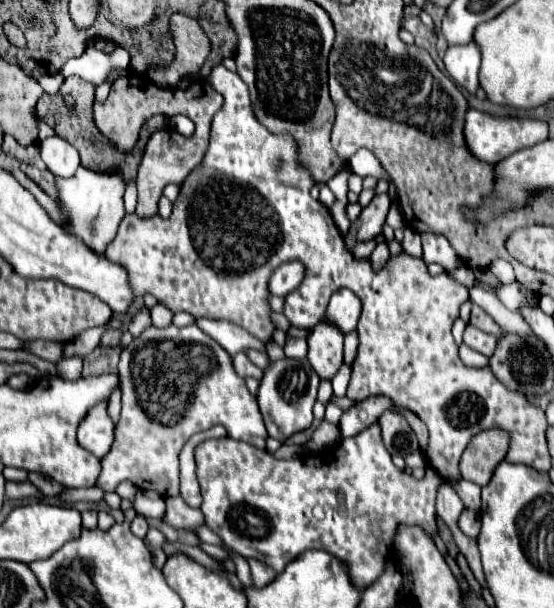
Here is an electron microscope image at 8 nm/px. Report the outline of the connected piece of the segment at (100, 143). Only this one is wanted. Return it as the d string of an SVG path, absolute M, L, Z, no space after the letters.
M70 76L70 78L64 80L64 84L62 84L62 88L60 88L60 94L72 94L72 96L74 96L74 100L76 100L74 110L70 112L70 110L66 108L62 96L48 96L48 98L46 98L46 94L44 94L44 96L38 100L38 104L36 104L38 118L44 120L50 128L54 128L54 132L56 132L60 138L64 138L66 142L70 142L70 144L80 152L80 158L82 158L82 166L84 166L84 168L90 168L90 170L102 172L102 174L116 174L116 172L118 172L118 174L120 174L122 178L126 178L126 180L136 178L136 168L138 168L138 162L140 162L140 156L142 156L142 148L144 148L148 136L150 136L154 130L162 128L162 126L156 126L154 118L148 120L148 122L144 124L144 128L142 128L140 142L138 142L138 146L134 148L134 152L132 152L132 154L122 154L122 152L118 152L112 144L108 144L108 140L102 136L102 132L98 132L96 124L94 124L94 118L92 118L92 112L90 112L90 94L94 94L94 86L92 86L92 84L84 82L84 80L78 78L78 76Z

